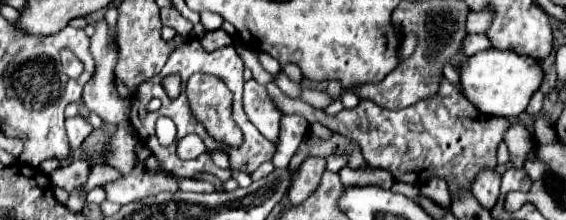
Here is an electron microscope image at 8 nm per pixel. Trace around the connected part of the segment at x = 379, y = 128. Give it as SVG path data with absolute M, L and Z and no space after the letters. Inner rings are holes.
M445 76L439 82L439 92L415 106L381 110L375 102L361 100L353 110L341 110L335 116L327 116L317 108L309 110L307 102L291 100L275 84L267 84L267 90L285 114L299 114L309 122L321 122L333 132L355 140L369 166L389 170L397 182L417 186L423 186L429 178L443 178L449 184L451 196L459 190L471 190L471 182L483 168L497 168L497 146L511 126L507 118L481 114Z

